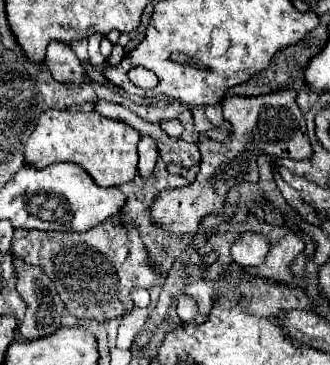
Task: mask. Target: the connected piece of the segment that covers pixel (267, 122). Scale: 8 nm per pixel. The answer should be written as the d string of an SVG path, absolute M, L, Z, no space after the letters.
M277 90L263 96L229 96L223 100L223 116L233 126L231 140L199 142L201 164L195 180L183 188L161 190L151 210L151 222L163 228L167 234L185 236L197 234L199 224L205 216L225 214L227 192L231 186L243 182L258 183L260 180L257 166L257 154L275 154L293 160L305 160L311 156L311 144L305 128L305 118L295 102L295 90Z

